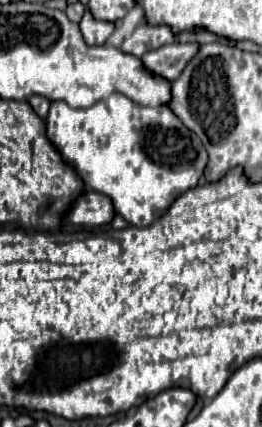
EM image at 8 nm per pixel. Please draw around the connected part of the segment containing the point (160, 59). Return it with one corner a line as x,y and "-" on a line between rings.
169,43
159,49
153,49
141,57
143,67
155,77
163,77
167,81
175,81
183,67
195,57
199,45
197,43

